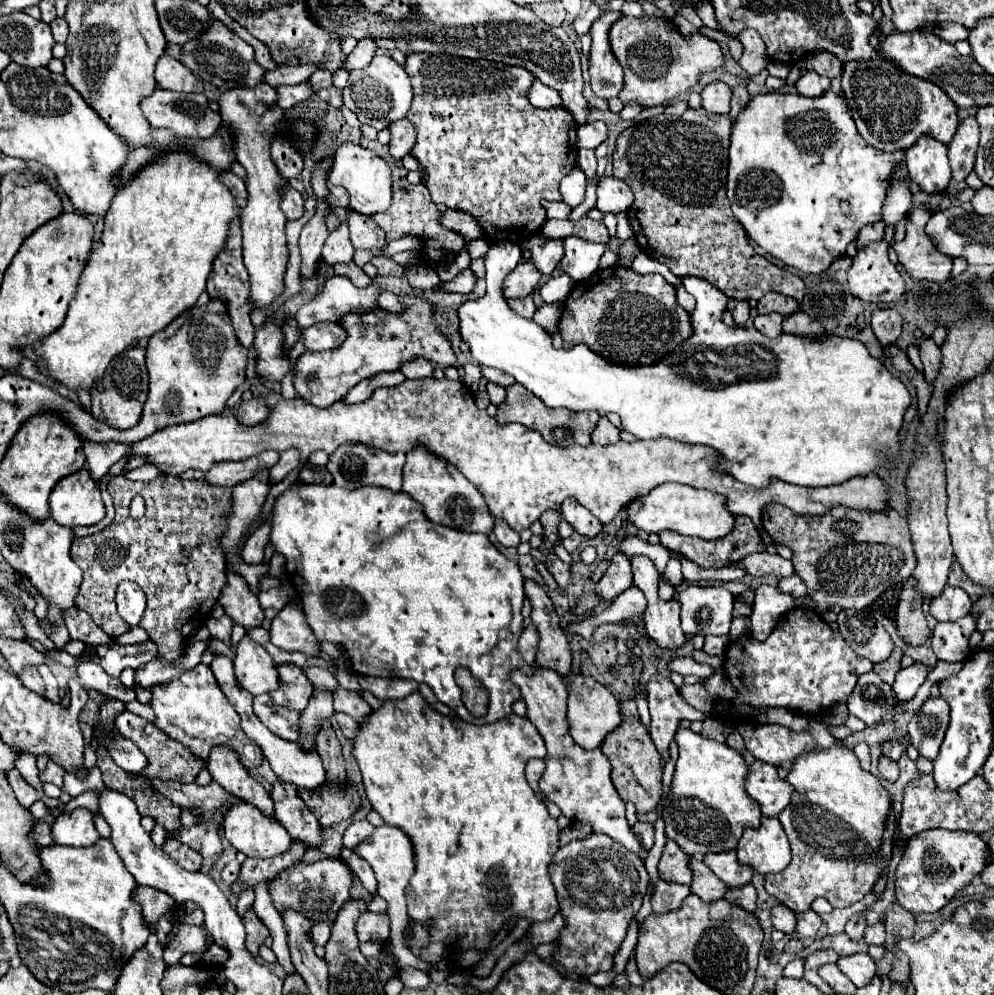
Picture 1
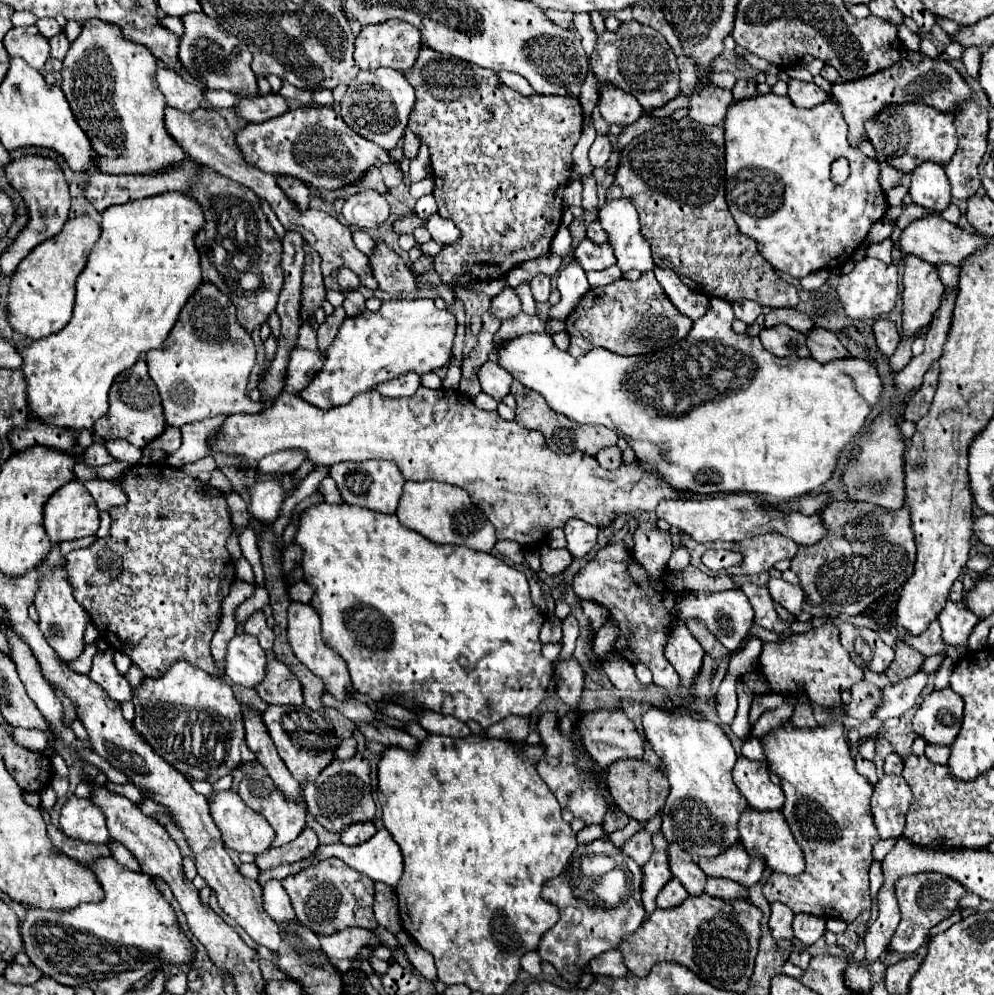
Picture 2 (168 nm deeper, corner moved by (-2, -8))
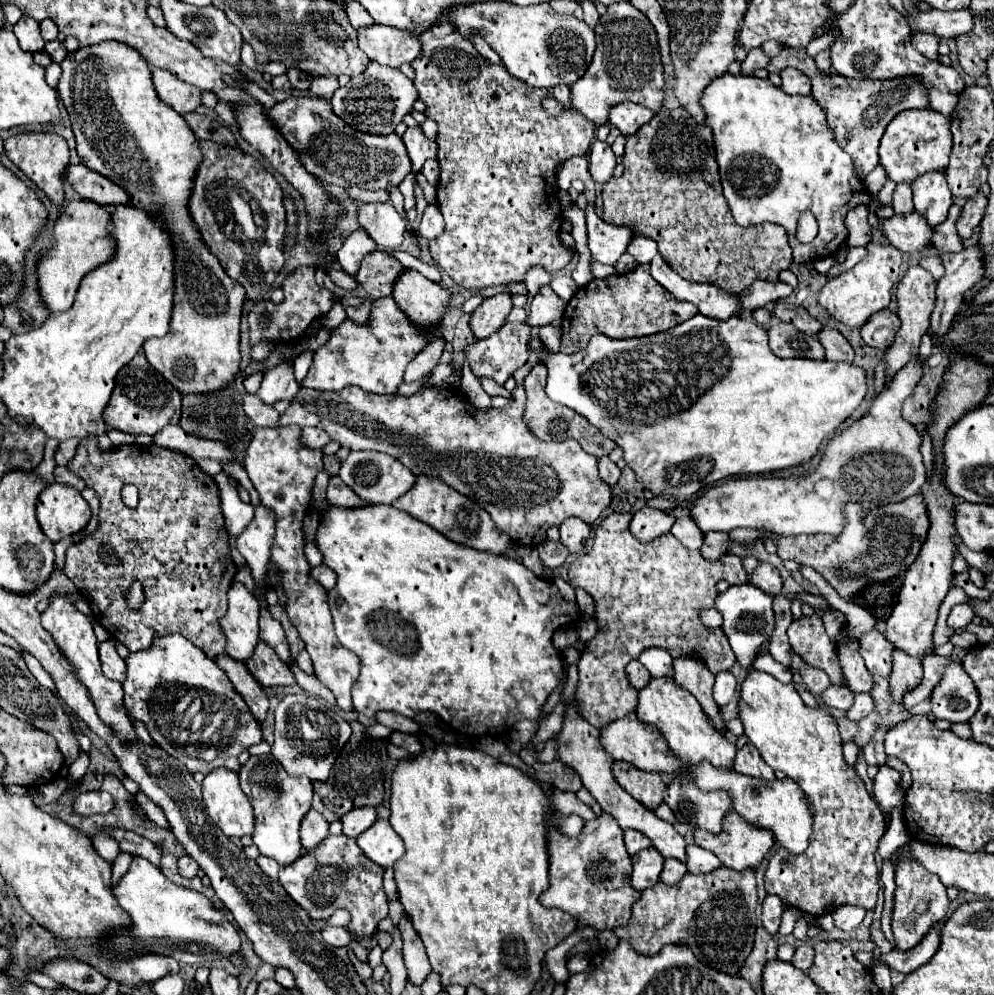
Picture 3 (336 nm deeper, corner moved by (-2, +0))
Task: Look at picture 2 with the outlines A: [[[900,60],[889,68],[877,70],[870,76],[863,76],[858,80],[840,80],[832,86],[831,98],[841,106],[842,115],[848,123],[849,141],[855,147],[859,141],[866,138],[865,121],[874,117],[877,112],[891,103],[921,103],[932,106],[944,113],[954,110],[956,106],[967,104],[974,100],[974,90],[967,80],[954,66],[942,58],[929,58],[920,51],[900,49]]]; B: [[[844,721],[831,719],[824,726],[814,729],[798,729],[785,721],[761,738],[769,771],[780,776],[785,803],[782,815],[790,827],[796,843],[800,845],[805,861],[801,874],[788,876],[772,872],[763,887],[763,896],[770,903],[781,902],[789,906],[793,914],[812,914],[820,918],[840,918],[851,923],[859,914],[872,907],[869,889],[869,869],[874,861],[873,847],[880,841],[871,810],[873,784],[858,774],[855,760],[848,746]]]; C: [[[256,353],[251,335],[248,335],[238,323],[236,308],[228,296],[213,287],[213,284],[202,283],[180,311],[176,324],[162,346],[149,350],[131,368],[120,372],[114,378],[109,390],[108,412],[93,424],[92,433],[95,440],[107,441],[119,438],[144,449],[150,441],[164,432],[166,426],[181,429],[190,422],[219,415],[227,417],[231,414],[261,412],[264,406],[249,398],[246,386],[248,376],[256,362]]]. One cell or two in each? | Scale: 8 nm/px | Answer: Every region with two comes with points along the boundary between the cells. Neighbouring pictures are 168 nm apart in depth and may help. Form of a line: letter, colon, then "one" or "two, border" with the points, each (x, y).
A: one
B: one
C: two, border (143, 355), (149, 377), (157, 389), (164, 422), (167, 425)

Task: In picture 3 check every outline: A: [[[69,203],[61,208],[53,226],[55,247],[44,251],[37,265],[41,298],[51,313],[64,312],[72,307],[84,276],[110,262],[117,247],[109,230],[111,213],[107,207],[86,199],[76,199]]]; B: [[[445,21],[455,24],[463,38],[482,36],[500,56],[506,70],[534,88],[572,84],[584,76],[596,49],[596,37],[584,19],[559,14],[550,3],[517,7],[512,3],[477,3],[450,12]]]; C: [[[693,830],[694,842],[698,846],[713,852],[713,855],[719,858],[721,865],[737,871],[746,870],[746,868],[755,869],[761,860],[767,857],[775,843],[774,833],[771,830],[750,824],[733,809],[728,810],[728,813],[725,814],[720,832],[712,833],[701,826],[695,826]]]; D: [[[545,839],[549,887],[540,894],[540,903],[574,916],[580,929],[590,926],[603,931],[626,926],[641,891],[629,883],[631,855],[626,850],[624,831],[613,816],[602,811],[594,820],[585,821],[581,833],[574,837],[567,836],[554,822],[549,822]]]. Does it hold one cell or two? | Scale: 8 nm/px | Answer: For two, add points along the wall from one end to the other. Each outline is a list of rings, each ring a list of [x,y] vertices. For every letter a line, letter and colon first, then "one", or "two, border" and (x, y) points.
A: one
B: one
C: one
D: one

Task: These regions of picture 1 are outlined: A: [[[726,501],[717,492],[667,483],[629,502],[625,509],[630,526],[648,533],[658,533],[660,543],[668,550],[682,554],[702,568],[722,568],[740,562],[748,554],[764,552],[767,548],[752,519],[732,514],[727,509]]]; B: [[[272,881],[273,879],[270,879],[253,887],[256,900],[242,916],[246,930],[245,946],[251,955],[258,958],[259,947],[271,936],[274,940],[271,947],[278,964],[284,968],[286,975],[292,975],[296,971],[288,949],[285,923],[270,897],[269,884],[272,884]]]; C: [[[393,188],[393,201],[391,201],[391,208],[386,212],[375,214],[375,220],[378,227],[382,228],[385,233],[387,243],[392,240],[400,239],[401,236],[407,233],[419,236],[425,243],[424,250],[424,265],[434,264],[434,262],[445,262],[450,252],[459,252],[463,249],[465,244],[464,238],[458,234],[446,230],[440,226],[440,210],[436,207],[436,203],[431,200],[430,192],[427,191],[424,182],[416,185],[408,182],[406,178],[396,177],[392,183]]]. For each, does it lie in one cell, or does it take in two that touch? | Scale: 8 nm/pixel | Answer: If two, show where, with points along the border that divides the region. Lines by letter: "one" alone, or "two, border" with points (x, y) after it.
A: two, border (736, 515), (733, 528), (715, 539), (680, 534), (673, 530), (658, 533)
B: two, border (252, 906), (257, 917), (269, 930), (270, 935)
C: one

